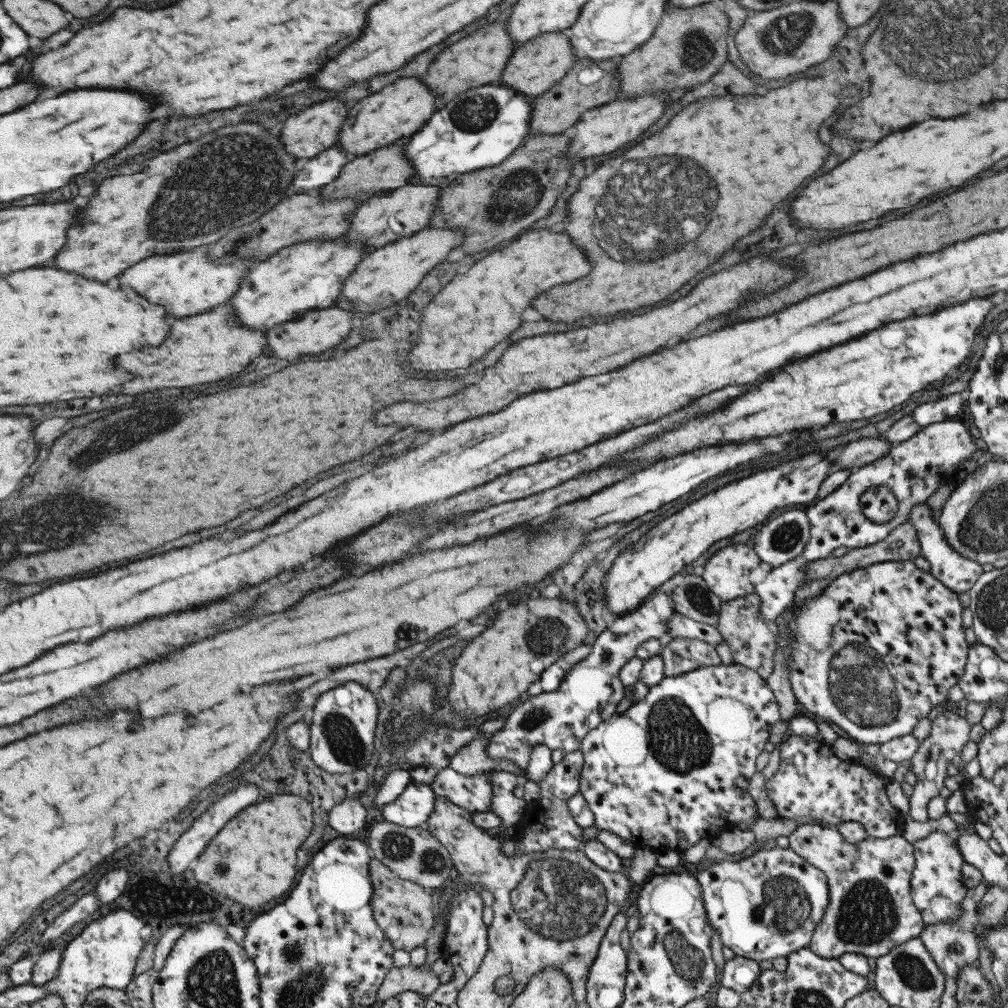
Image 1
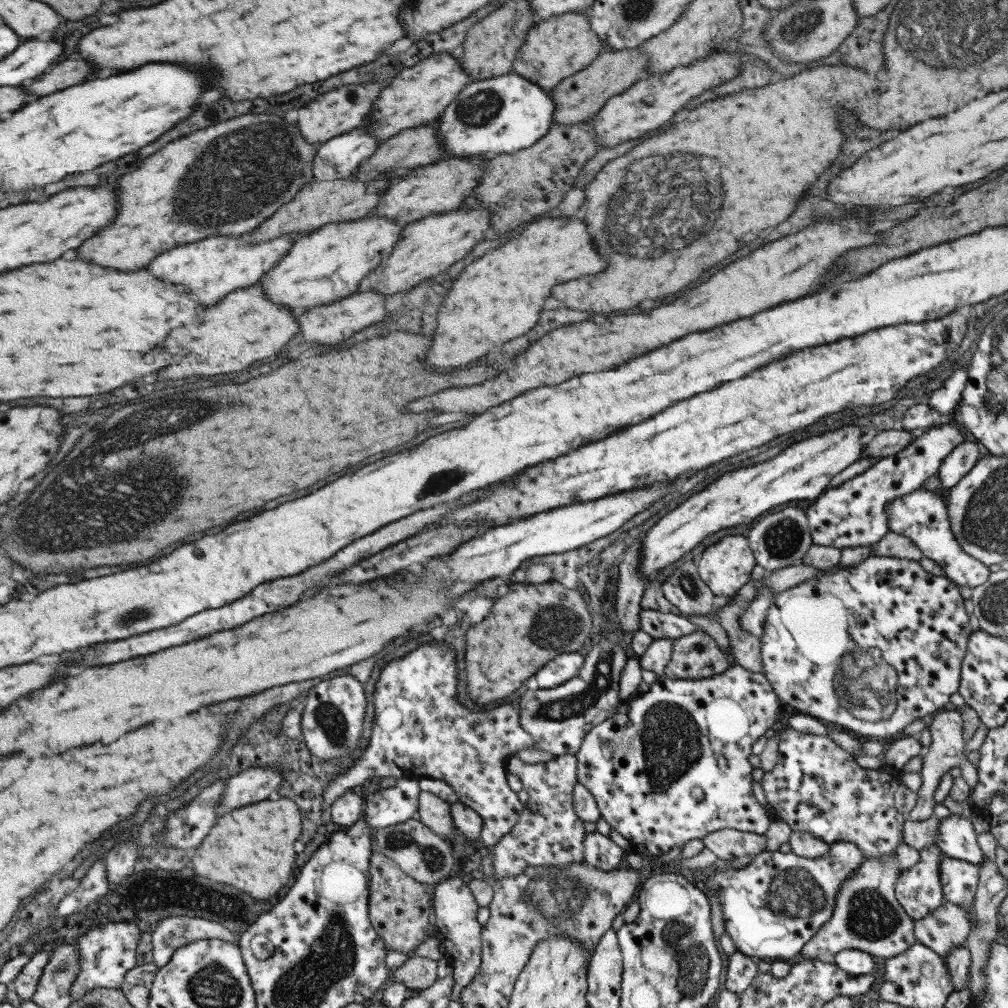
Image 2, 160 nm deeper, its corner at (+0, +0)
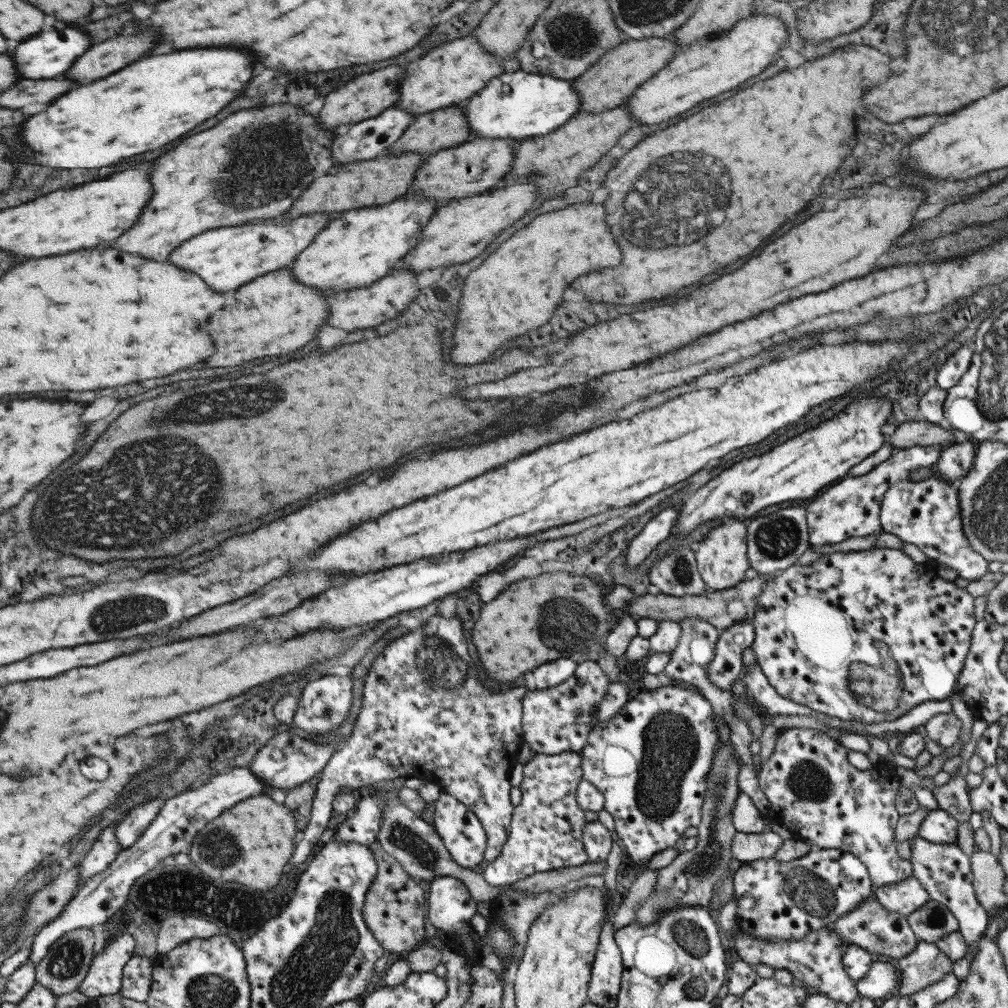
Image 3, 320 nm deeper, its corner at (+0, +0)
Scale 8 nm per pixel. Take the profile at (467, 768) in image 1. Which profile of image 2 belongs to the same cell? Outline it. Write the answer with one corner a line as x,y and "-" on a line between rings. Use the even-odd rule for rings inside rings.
516,755
507,758
507,773
518,776
522,789
527,792
527,801
523,802
523,810
514,822
511,830
504,834
497,844
489,850
493,854
491,866
495,879
517,876
524,872
528,866
565,866
575,862
584,863
582,840
586,835
583,832
582,820
575,816
572,808
572,788
578,782
576,777
576,758
574,755
559,755
543,763
526,764
517,759

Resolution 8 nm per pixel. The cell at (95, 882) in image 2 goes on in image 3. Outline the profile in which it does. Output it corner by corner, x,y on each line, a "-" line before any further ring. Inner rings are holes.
109,825
109,828
99,835
93,843
93,850
89,850
82,861
82,880
80,887
86,884
96,874
105,872
109,865
118,858
122,851
122,844
117,834
116,825

